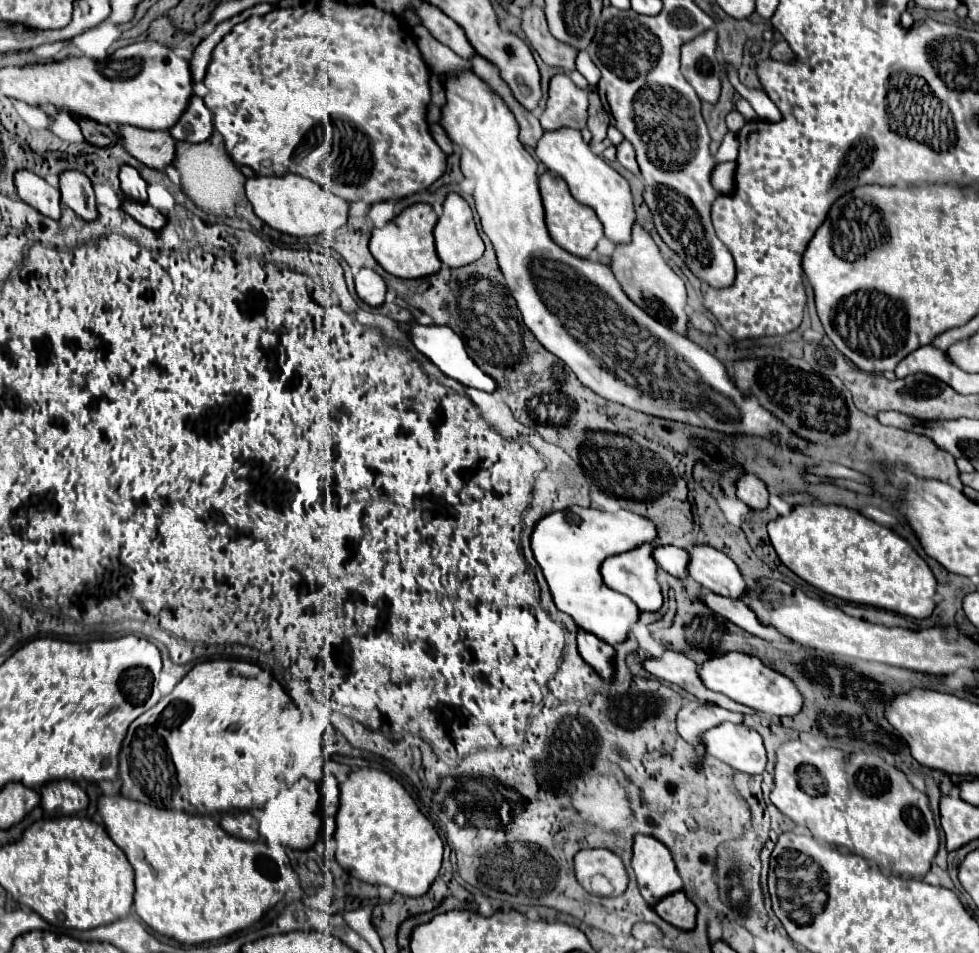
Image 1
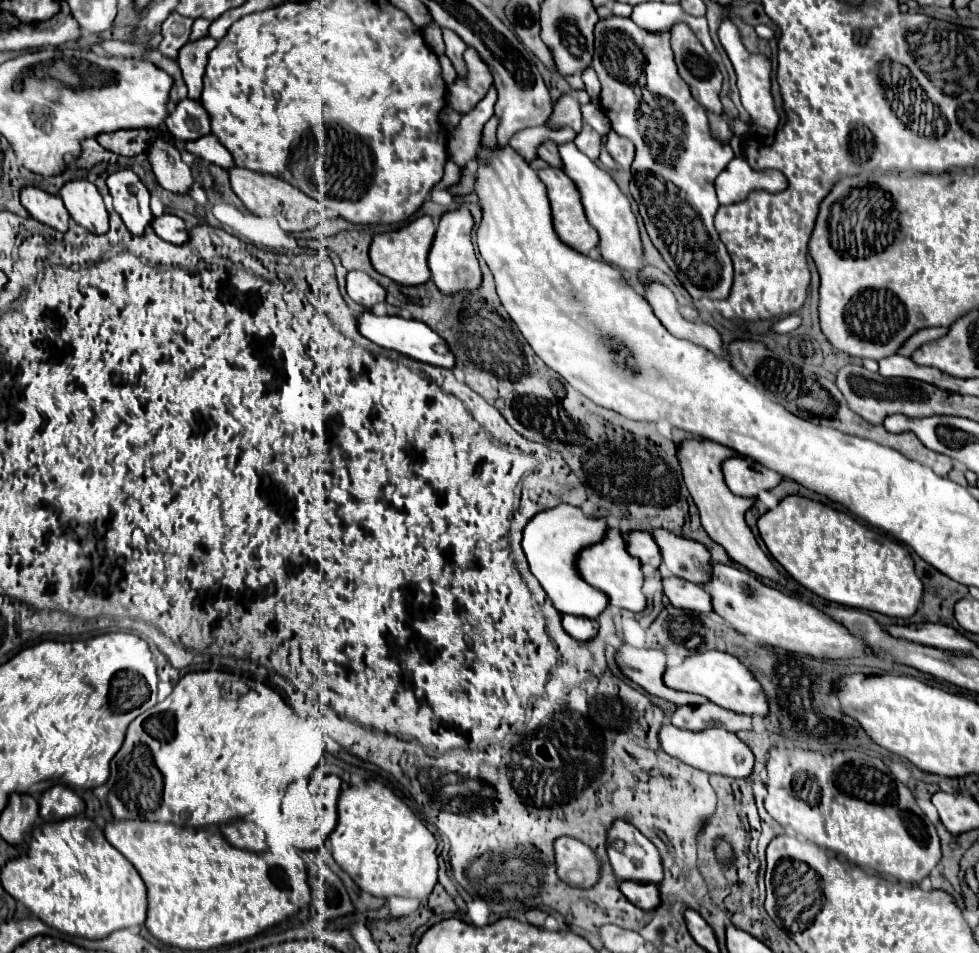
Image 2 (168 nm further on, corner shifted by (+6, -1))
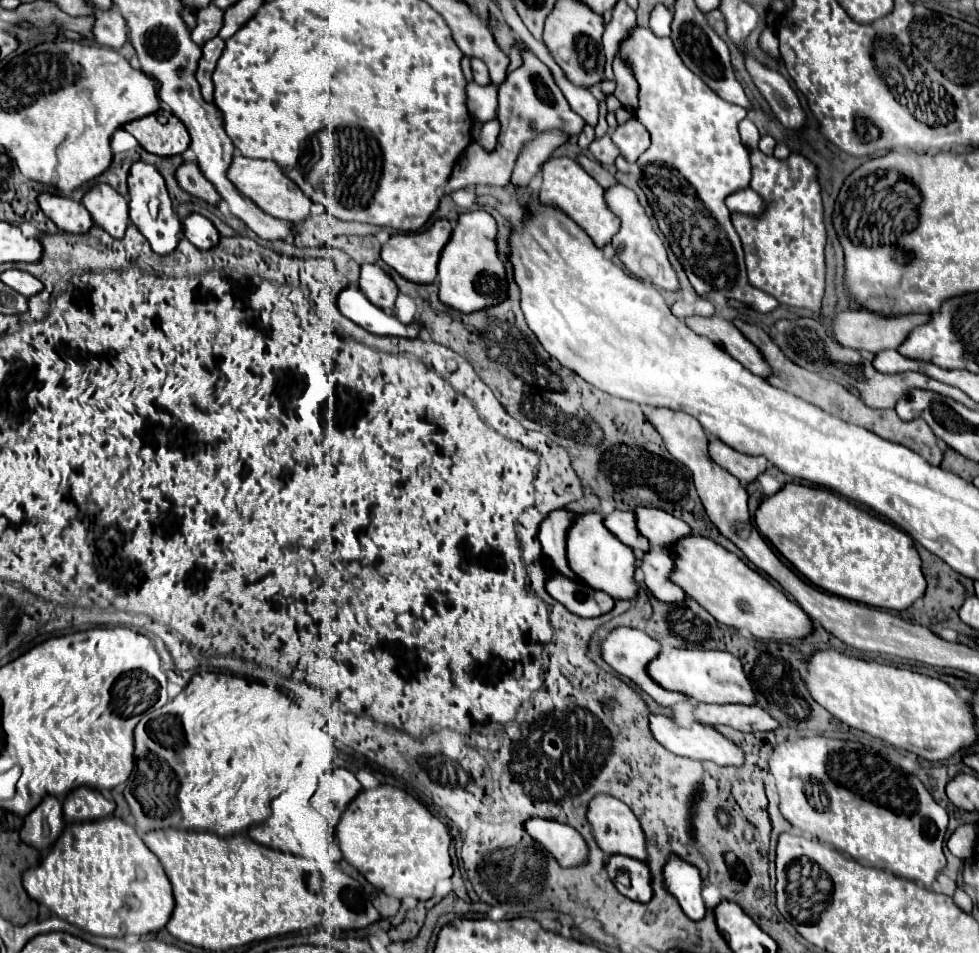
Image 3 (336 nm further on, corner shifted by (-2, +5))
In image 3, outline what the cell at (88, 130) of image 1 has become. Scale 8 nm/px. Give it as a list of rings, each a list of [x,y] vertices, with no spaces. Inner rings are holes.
[[[158,110],[146,118],[134,120],[124,126],[138,144],[158,156],[176,156],[184,154],[190,146],[190,136],[186,126],[172,112]]]

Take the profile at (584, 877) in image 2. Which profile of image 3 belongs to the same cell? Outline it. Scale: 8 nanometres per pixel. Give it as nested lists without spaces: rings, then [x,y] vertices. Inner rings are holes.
[[[534,816],[524,822],[524,830],[532,836],[532,840],[540,842],[560,862],[560,866],[578,866],[586,860],[588,846],[568,824]]]

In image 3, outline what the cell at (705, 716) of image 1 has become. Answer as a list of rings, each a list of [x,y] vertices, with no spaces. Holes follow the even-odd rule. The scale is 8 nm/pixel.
[[[698,704],[694,716],[702,724],[726,724],[740,732],[766,732],[778,728],[778,722],[756,704]]]

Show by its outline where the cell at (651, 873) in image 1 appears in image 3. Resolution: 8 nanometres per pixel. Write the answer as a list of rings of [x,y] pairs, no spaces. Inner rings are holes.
[[[596,794],[588,802],[586,820],[590,822],[594,840],[600,846],[602,852],[606,852],[606,854],[622,854],[622,856],[630,856],[630,858],[636,858],[636,860],[648,858],[646,842],[644,842],[644,832],[640,828],[640,822],[632,814],[632,810],[624,802],[620,802],[618,798],[608,796],[608,794]]]

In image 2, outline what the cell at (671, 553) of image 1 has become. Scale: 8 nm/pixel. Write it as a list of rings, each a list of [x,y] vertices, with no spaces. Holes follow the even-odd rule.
[[[632,532],[632,536],[628,536],[628,552],[642,564],[650,564],[654,568],[662,564],[662,552],[648,532]]]

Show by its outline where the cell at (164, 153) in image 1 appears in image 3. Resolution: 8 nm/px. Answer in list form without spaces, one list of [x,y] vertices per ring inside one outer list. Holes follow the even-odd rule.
[[[184,162],[184,166],[180,166],[180,170],[176,172],[176,178],[178,178],[178,184],[192,196],[196,198],[202,198],[204,202],[212,204],[212,206],[218,206],[220,202],[220,194],[216,192],[214,184],[210,180],[204,178],[204,174],[200,172],[200,168],[192,162]]]

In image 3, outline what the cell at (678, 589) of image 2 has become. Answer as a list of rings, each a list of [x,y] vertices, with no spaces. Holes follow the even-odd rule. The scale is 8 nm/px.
[[[652,548],[642,556],[640,564],[642,564],[642,572],[646,576],[644,582],[656,600],[680,602],[680,598],[684,598],[684,592],[678,590],[676,584],[668,582],[668,574],[672,572],[672,560],[666,552]]]

